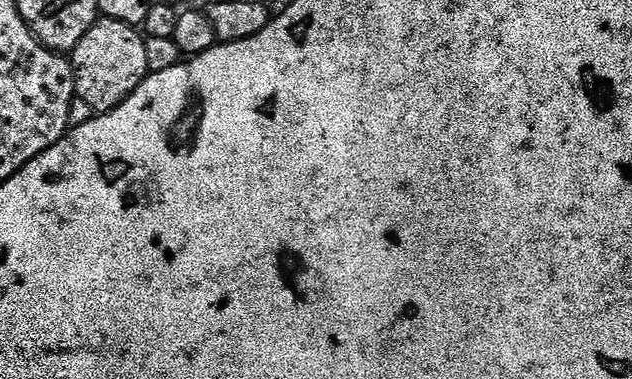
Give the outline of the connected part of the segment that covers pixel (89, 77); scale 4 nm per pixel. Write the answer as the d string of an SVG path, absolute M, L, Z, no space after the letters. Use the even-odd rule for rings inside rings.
M98 17L87 36L71 51L76 97L87 100L97 114L107 114L131 97L150 75L146 39L142 31L119 20Z

